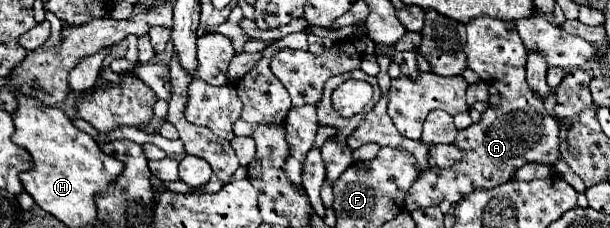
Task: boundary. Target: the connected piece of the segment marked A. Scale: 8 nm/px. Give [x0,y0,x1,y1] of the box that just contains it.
[404,16,558,212]

